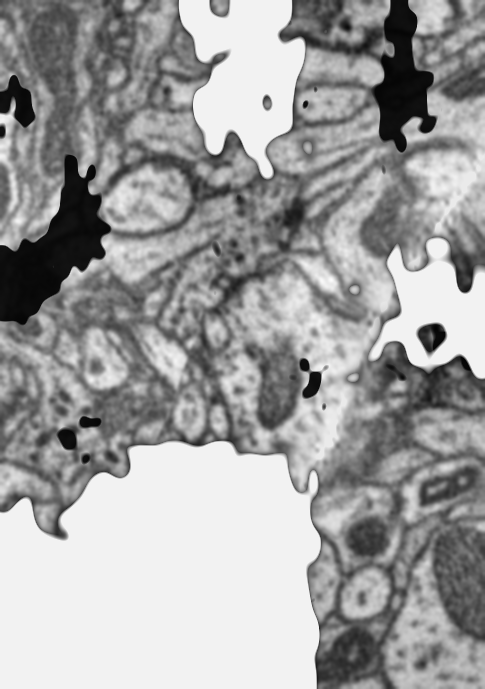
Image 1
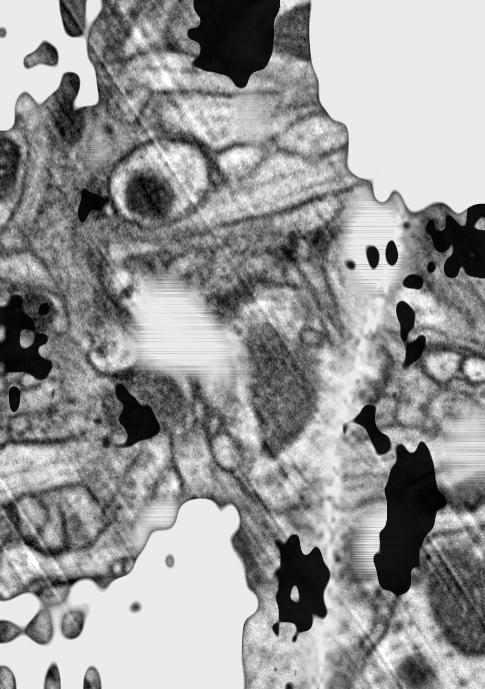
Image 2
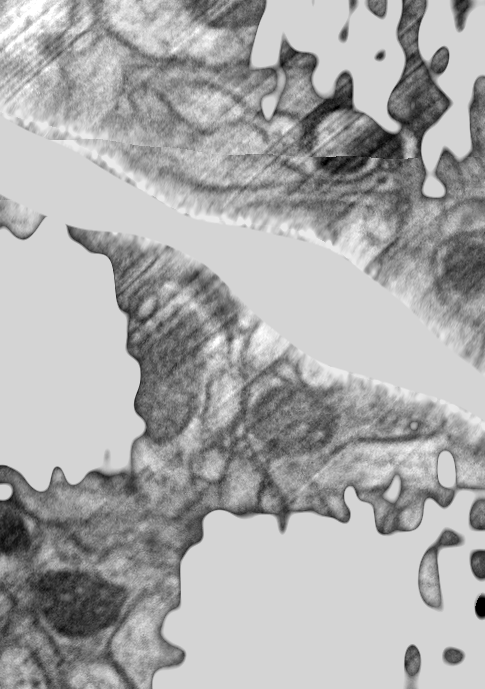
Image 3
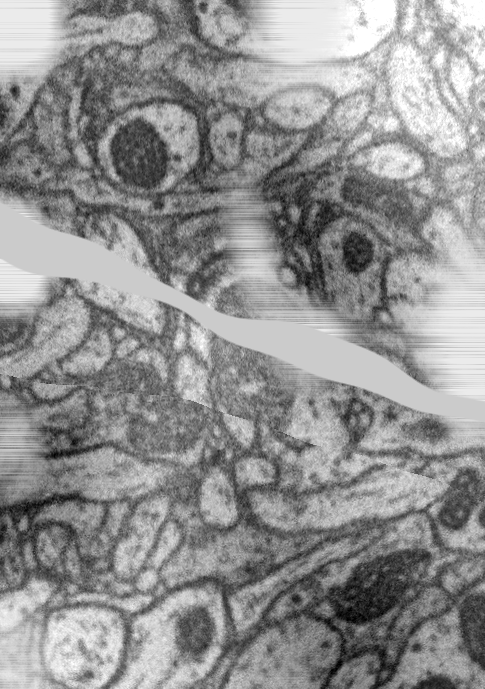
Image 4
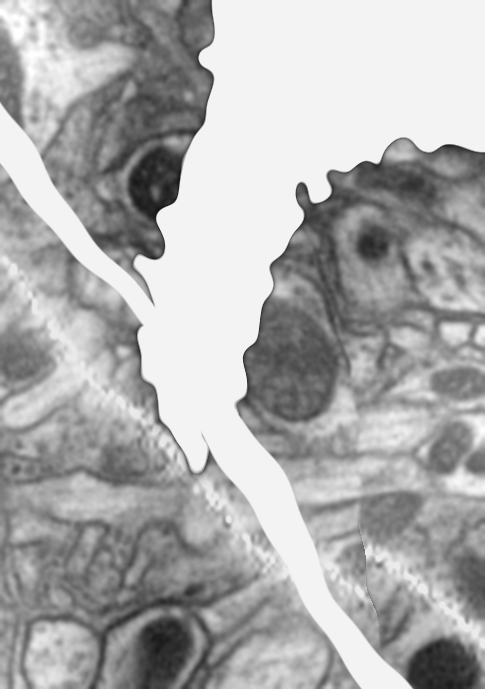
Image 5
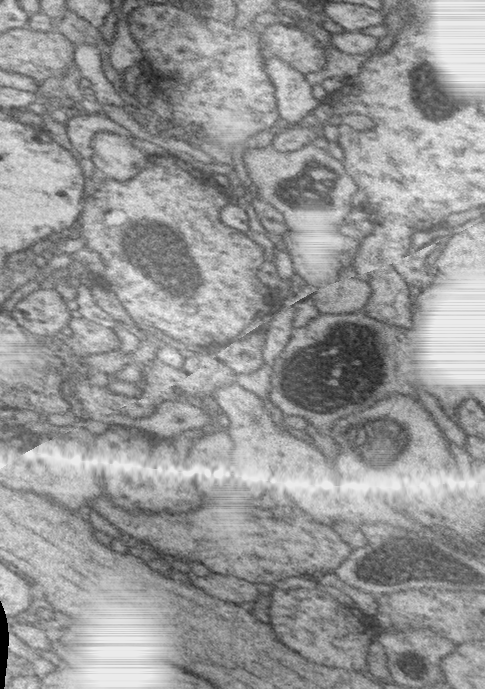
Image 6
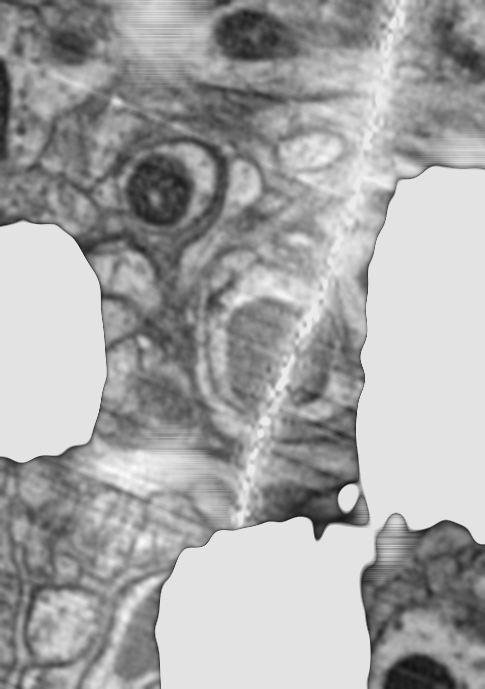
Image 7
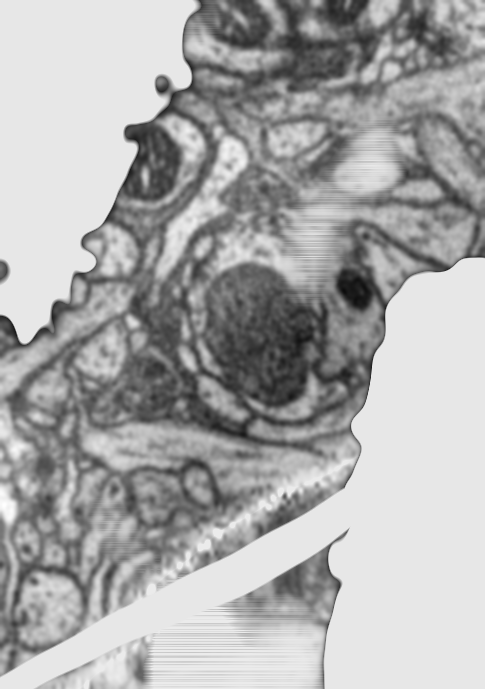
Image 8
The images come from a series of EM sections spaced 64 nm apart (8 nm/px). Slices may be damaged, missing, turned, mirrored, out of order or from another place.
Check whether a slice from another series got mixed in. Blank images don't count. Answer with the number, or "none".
6

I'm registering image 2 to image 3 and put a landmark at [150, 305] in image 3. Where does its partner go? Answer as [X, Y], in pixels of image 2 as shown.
[299, 307]

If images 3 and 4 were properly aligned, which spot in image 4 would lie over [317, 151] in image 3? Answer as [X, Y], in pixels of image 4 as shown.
[194, 157]

